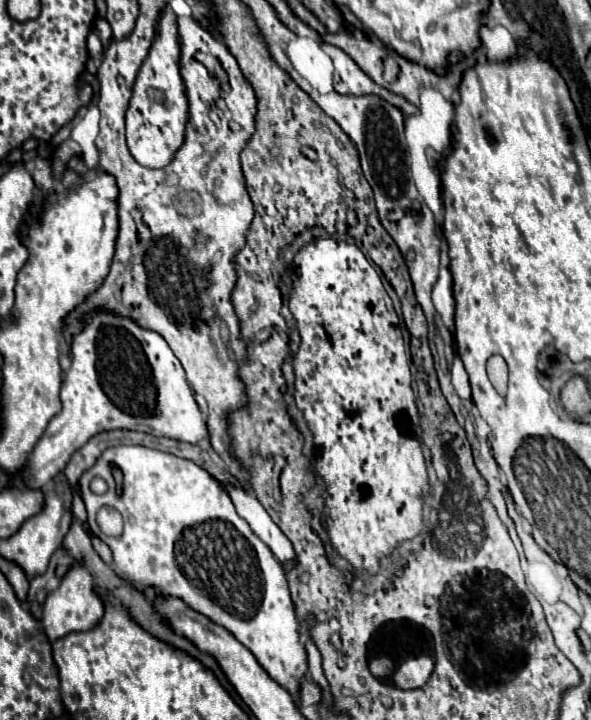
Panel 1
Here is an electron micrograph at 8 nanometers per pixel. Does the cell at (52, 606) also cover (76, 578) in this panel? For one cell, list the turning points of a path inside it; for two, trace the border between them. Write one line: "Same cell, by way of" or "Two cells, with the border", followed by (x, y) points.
Same cell, by way of (58, 595)

